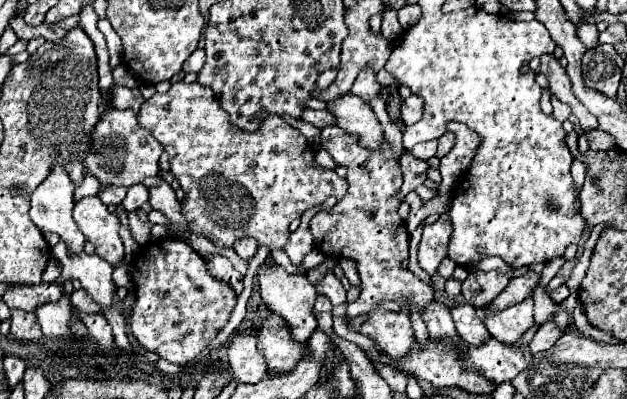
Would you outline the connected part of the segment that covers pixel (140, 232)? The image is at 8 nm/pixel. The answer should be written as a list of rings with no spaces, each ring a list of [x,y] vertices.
[[[135,211],[129,213],[129,225],[131,225],[131,233],[133,233],[133,239],[139,243],[139,245],[145,245],[149,239],[151,239],[151,223],[143,223],[139,221],[139,217]]]

